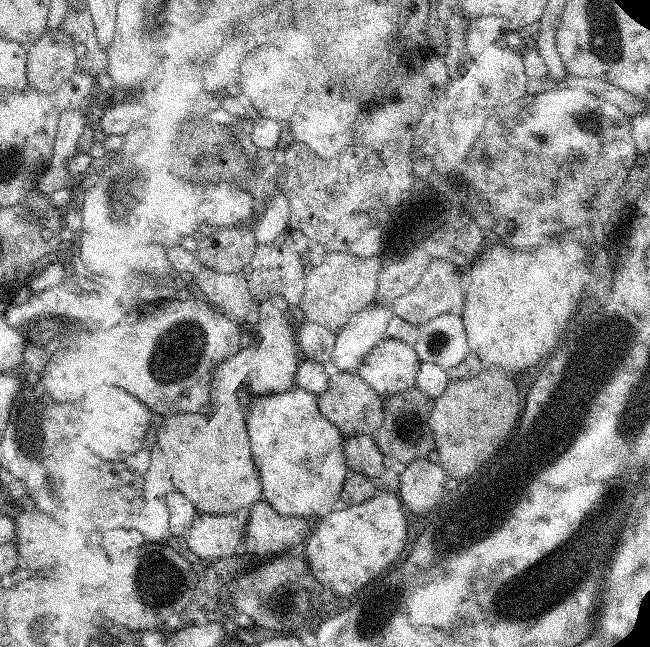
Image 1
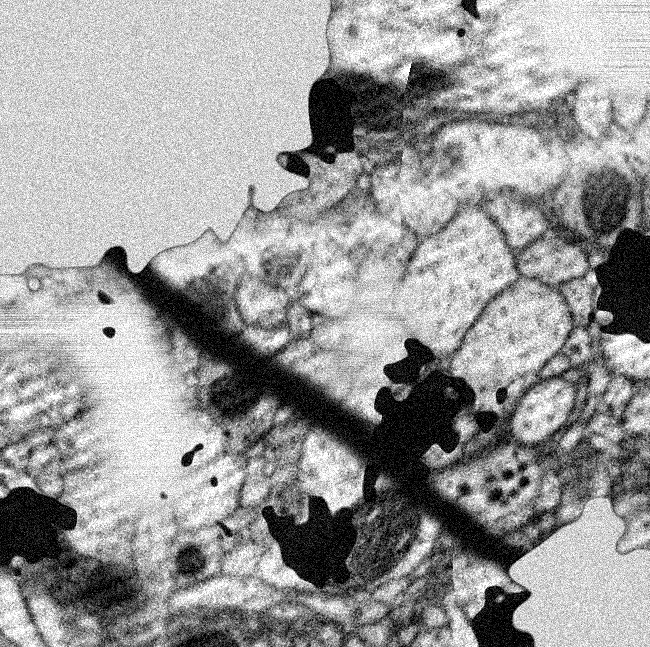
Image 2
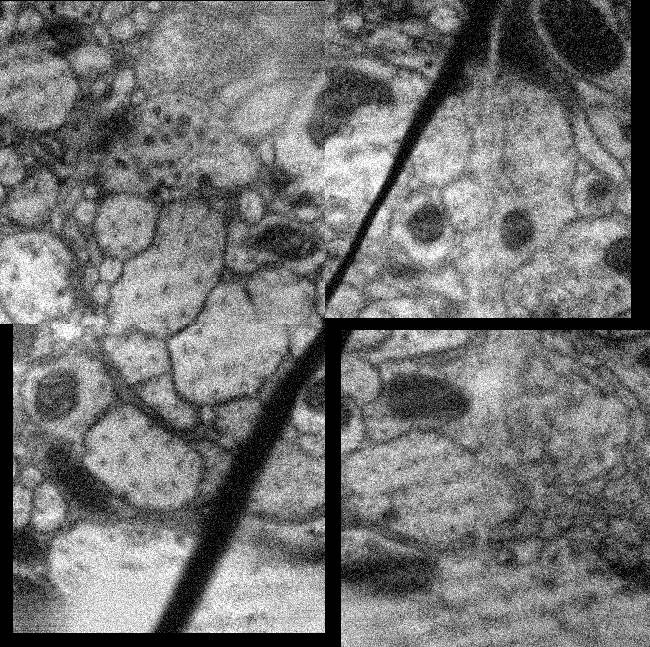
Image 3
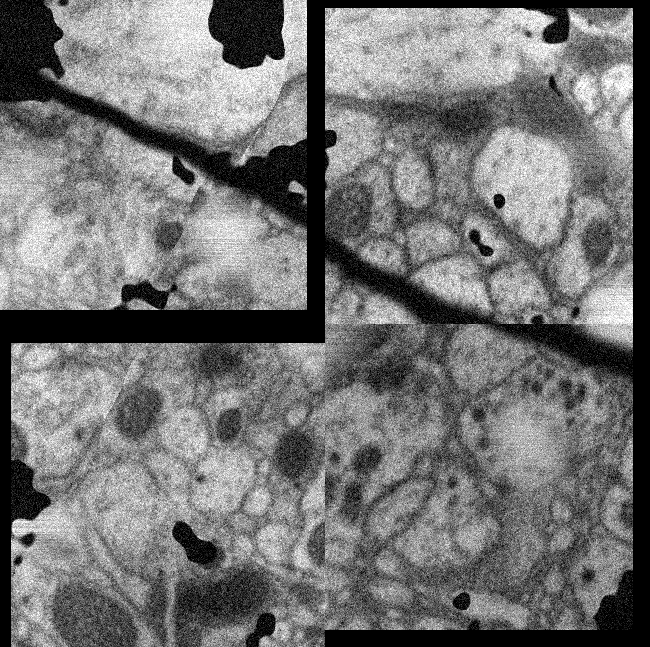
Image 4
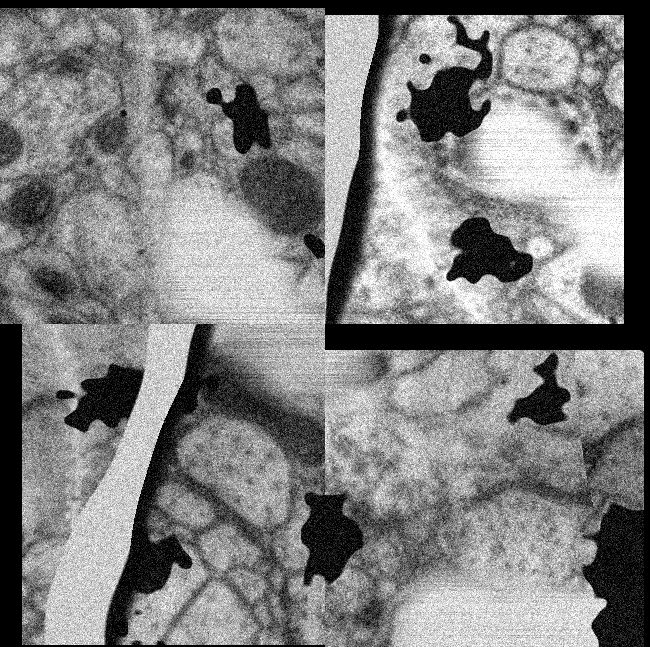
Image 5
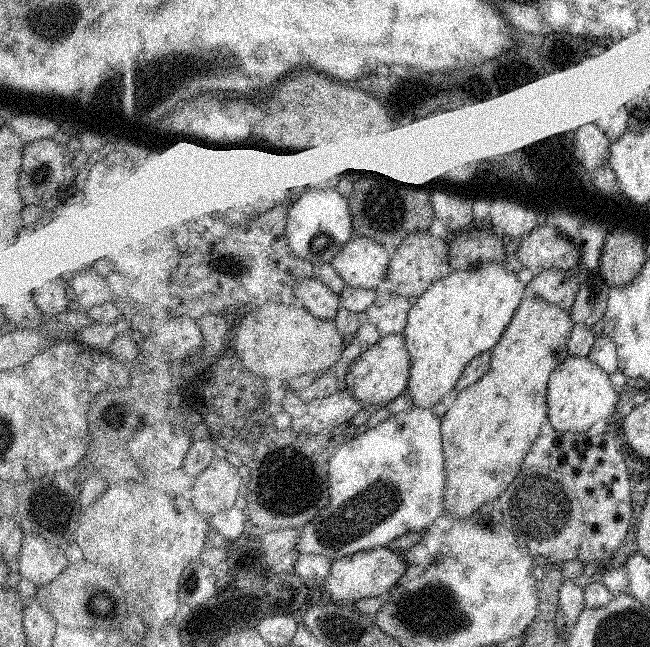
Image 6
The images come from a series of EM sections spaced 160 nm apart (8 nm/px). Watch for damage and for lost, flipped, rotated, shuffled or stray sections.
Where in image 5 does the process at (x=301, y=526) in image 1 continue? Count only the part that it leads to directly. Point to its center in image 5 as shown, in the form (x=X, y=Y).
(x=186, y=506)

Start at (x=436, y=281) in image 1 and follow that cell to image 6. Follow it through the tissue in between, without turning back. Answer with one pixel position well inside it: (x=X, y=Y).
(x=323, y=303)

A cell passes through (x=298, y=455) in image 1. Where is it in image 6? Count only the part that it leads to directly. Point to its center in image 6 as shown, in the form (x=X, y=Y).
(x=457, y=319)

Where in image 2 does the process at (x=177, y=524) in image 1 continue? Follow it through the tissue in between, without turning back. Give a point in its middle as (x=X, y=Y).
(x=580, y=295)

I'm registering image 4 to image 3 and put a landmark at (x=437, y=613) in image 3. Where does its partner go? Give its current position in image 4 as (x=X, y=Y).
(x=144, y=71)

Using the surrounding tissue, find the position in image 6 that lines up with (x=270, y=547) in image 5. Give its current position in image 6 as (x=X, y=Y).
(x=595, y=244)

